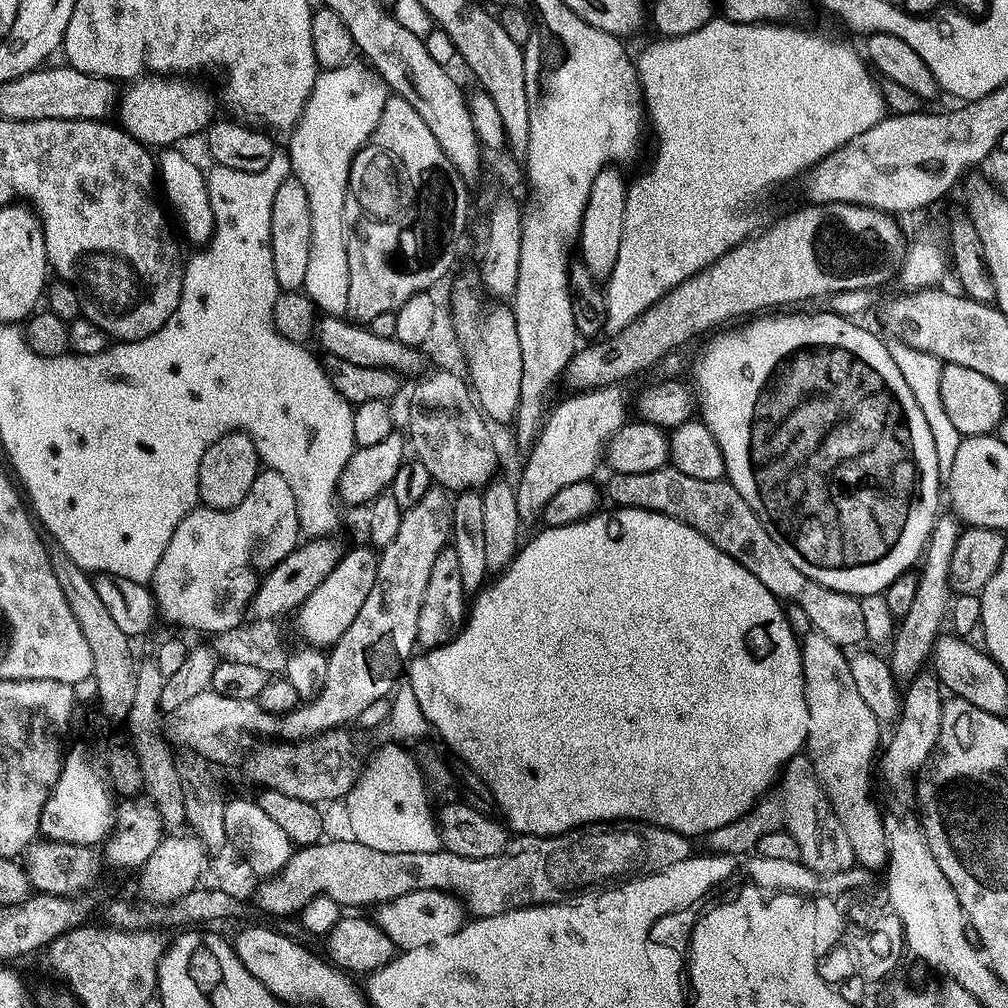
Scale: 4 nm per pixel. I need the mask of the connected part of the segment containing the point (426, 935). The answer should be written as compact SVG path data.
M414 890L402 898L388 900L375 909L374 921L381 932L390 938L396 950L409 952L430 946L466 923L466 909L455 896L442 890Z

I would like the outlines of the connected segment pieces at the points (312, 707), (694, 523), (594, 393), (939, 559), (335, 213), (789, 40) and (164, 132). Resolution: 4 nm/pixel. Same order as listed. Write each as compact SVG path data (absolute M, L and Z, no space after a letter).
M432 486L422 494L422 498L418 498L415 505L403 511L404 517L398 526L398 534L394 534L394 542L390 542L390 546L386 546L379 553L378 574L374 578L370 595L366 597L366 602L362 602L362 610L358 610L358 618L350 622L346 634L342 634L342 638L338 638L338 642L332 645L327 653L325 685L315 699L281 715L277 720L275 715L261 708L256 700L226 698L211 690L203 692L182 716L184 740L189 744L187 747L215 764L236 764L259 742L260 736L275 734L276 722L280 722L280 732L284 735L282 737L292 742L300 742L305 738L319 737L316 736L319 732L328 732L331 728L342 727L343 724L355 725L362 712L366 711L372 702L387 697L397 687L396 675L399 672L401 675L402 665L413 655L417 647L418 618L426 594L426 582L430 582L434 558L438 558L438 554L449 543L452 535L452 505L453 497L447 489Z
M665 466L658 470L646 470L646 474L612 474L609 477L608 496L613 500L613 505L666 514L670 518L698 530L698 534L702 534L707 540L714 542L714 546L718 546L718 550L730 554L730 558L734 558L734 562L746 566L746 570L750 570L750 574L754 574L754 578L758 578L758 582L762 582L762 586L766 586L766 590L770 590L770 594L774 594L777 600L784 604L799 605L800 609L803 609L803 612L810 618L813 629L821 632L826 638L830 638L830 642L834 642L845 650L855 649L860 646L855 646L855 644L865 643L864 619L859 599L845 592L830 590L830 586L822 586L822 582L814 582L810 578L806 578L806 574L802 574L802 570L798 570L798 566L792 565L790 558L786 558L786 554L782 554L778 542L774 542L774 538L770 538L770 534L766 534L766 526L762 526L762 522L758 522L758 514L754 514L754 510L750 510L750 506L746 506L746 498L742 498L742 494L738 494L738 490L734 490L734 486L728 483L727 479L690 478L690 474L682 474L682 470L671 466Z
M608 384L588 392L576 392L549 411L514 486L518 516L523 525L528 526L534 521L537 523L546 503L562 487L594 476L610 438L627 423L629 417L626 394L622 389L621 385Z
M944 510L937 515L932 527L932 537L928 539L928 547L924 549L922 557L924 569L916 580L916 593L913 594L904 617L901 620L899 617L898 627L890 644L890 649L892 648L890 667L897 681L907 682L920 675L922 669L929 663L932 647L941 635L940 627L943 624L945 627L948 620L948 609L954 599L950 562L954 558L954 546L958 546L961 531L962 525L951 511Z
M349 62L342 67L323 69L317 73L314 89L303 108L302 118L289 133L288 152L294 170L292 174L302 182L307 201L311 204L311 246L304 292L321 313L339 317L347 313L349 302L349 264L346 262L342 222L349 168L353 158L367 144L370 134L377 128L388 97L387 85L375 71L363 63L356 63Z
M713 18L710 22L706 22L706 26L702 26L702 30L694 30L685 36L673 36L671 38L657 39L657 44L652 44L639 57L635 57L634 63L636 73L640 76L640 90L644 93L644 106L646 109L647 119L650 121L650 128L656 131L656 157L652 160L652 165L649 166L648 172L644 172L636 181L627 185L624 193L624 217L622 218L622 238L618 242L618 258L614 262L614 270L606 277L608 288L603 289L605 300L606 326L609 331L617 332L624 329L631 320L636 319L645 312L648 307L654 302L658 302L667 294L674 286L678 286L686 278L690 278L694 274L698 274L706 266L710 266L718 258L722 258L722 254L726 254L734 246L738 246L744 240L749 239L753 235L752 223L755 222L756 216L752 213L752 204L756 204L760 200L760 196L764 196L771 190L775 184L784 184L787 180L792 180L796 175L799 177L801 173L817 164L822 157L829 156L834 150L838 150L846 142L850 142L850 138L858 138L858 134L862 134L862 130L870 130L870 126L874 126L879 120L884 119L886 115L886 107L883 102L883 95L880 92L880 85L877 77L870 71L869 65L862 59L861 53L856 53L848 44L839 44L836 40L831 40L828 36L819 36L816 32L807 32L804 28L791 28L788 22L775 23L754 23L754 24L739 24L736 21L730 21L725 18Z
M144 74L133 79L118 96L119 127L145 146L176 146L195 132L203 133L214 120L212 96L188 80L176 74Z

